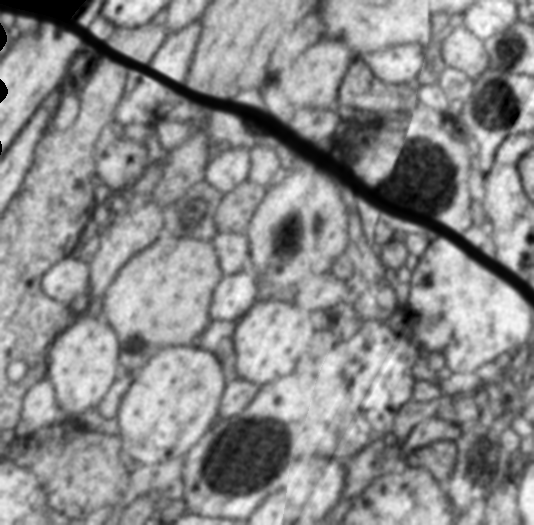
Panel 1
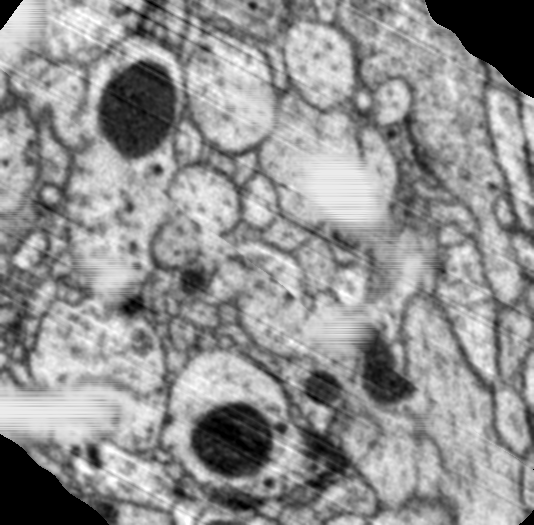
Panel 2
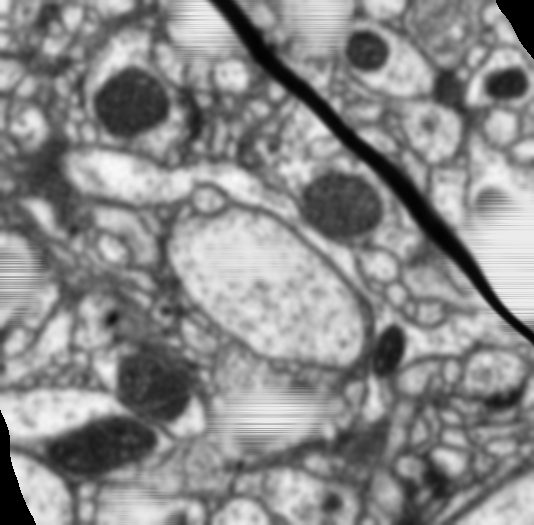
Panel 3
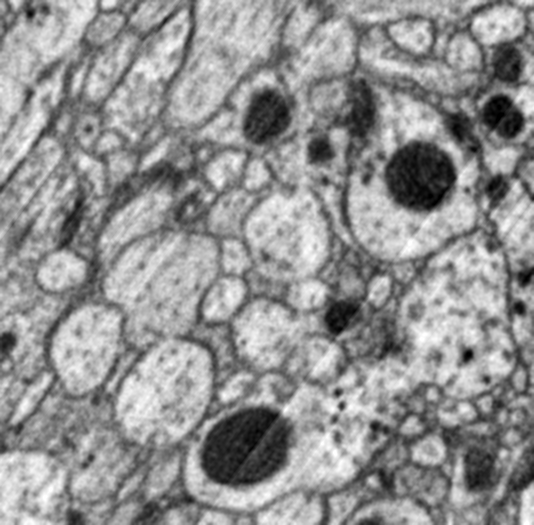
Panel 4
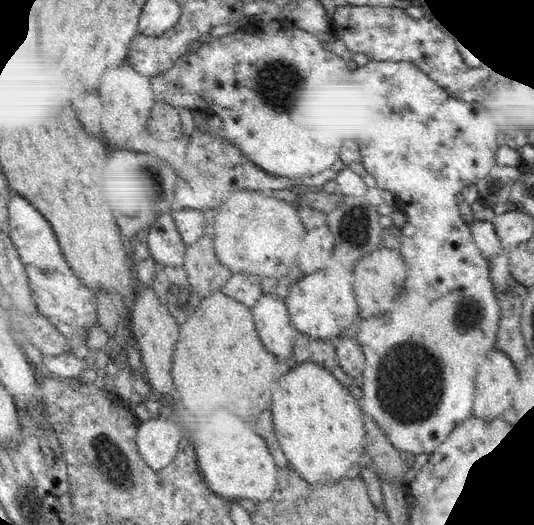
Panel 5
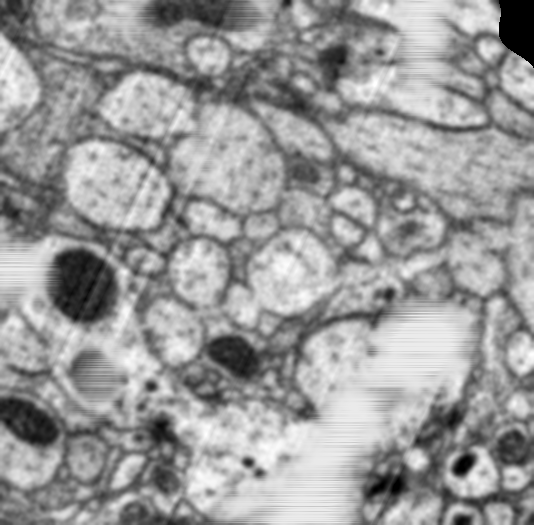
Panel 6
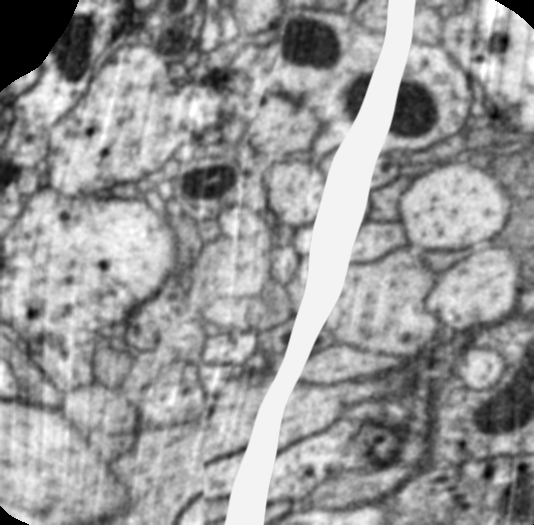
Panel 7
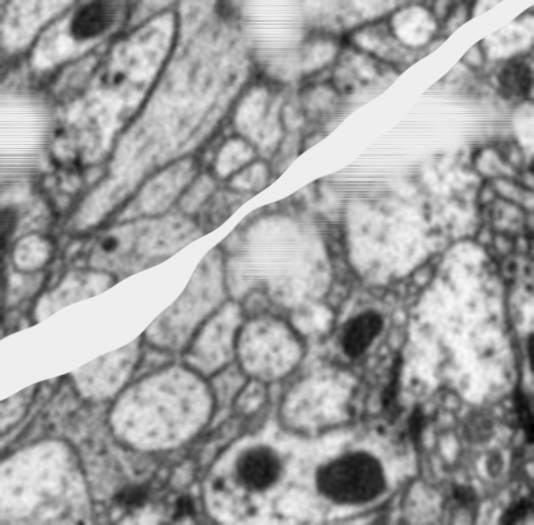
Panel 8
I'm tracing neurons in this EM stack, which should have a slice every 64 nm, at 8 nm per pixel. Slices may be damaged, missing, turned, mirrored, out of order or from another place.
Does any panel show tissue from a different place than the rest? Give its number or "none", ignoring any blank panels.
3

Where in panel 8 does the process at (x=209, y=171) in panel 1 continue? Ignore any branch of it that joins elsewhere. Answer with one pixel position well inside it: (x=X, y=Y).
(x=235, y=154)

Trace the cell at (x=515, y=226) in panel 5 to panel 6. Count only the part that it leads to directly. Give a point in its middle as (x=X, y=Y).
(x=127, y=472)

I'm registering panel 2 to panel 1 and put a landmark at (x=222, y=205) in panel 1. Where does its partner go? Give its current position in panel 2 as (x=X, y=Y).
(x=330, y=255)

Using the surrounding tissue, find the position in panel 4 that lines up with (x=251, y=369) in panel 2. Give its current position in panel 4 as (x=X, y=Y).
(x=357, y=214)

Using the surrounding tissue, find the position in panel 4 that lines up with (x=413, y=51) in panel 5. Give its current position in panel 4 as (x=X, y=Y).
(x=524, y=269)

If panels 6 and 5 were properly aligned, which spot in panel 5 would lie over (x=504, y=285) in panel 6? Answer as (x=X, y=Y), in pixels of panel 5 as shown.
(x=121, y=74)

